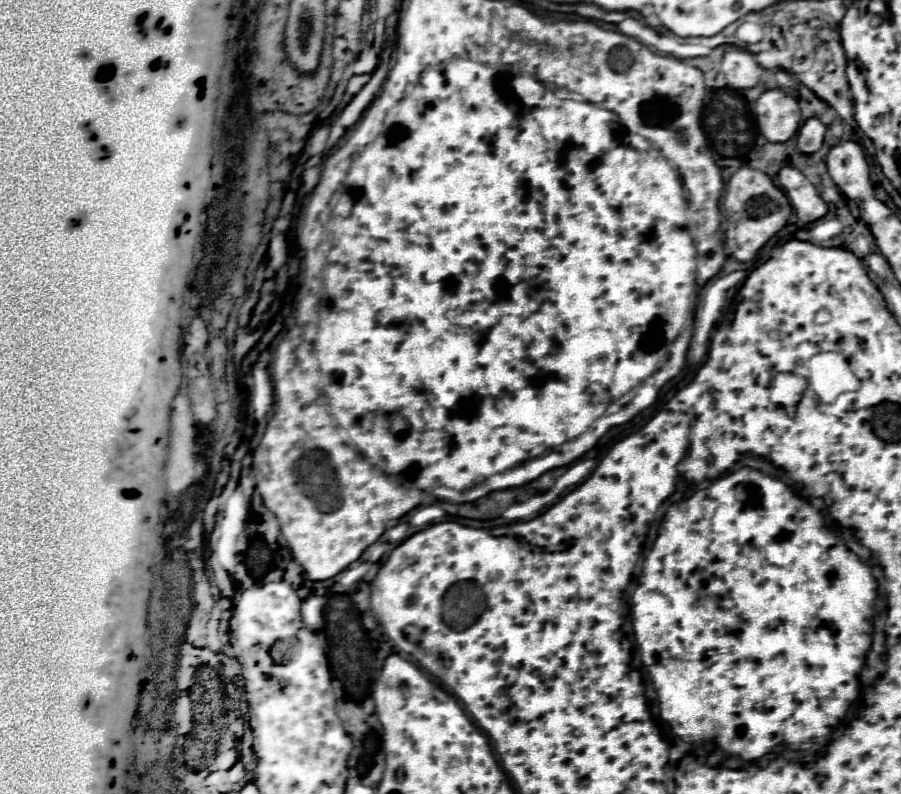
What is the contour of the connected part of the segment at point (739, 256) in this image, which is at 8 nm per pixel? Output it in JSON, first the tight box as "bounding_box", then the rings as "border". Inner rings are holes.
{"bounding_box":[722,167,792,261],"border":[[[740,167],[726,181],[722,211],[728,223],[724,247],[726,247],[726,253],[736,261],[752,261],[754,255],[766,245],[766,241],[772,239],[788,223],[792,215],[790,201],[774,185],[774,181],[766,173],[750,167]]]}

